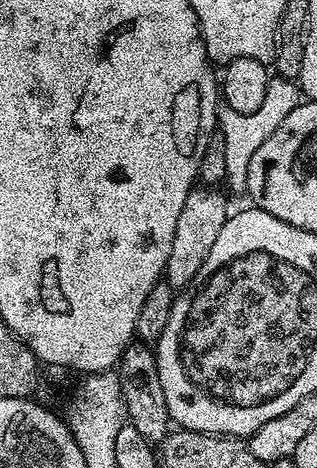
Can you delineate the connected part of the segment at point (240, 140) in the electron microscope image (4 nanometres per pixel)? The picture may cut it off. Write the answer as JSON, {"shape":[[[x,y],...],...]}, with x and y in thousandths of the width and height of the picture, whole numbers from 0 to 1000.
{"shape":[[[855,162],[842,169],[836,207],[811,239],[735,244],[716,226],[694,224],[685,278],[697,295],[703,286],[703,372],[735,404],[776,408],[785,342],[798,325],[811,325],[811,316],[823,316],[823,308],[836,308],[836,299],[849,299],[861,282],[874,282],[874,274],[886,274],[886,256],[899,256],[899,248],[912,248],[912,239],[924,239],[946,216],[950,194],[921,169]]]}

